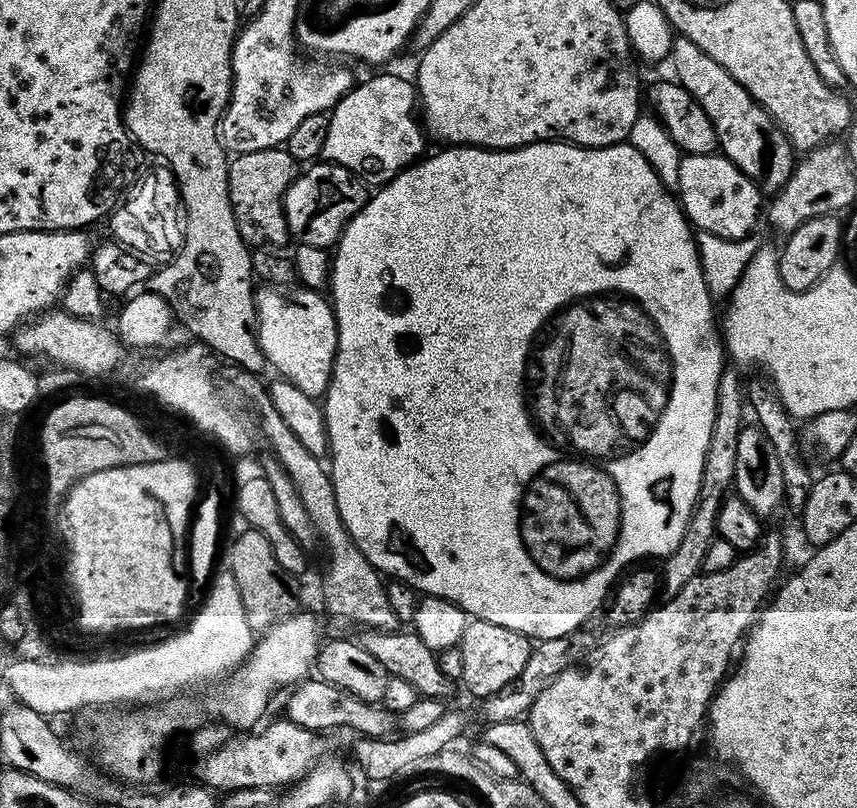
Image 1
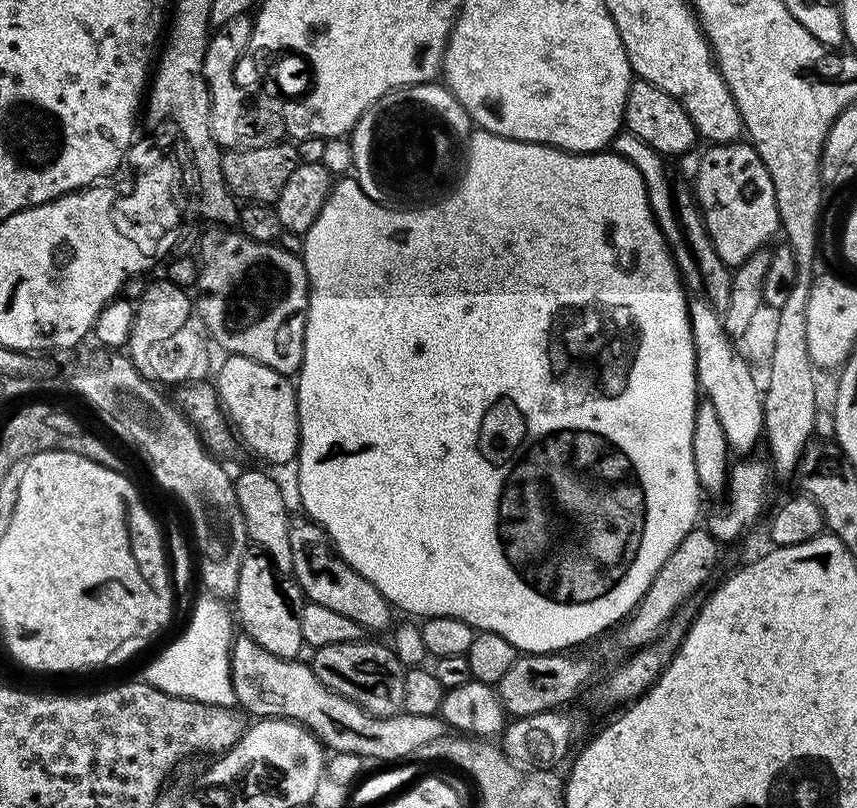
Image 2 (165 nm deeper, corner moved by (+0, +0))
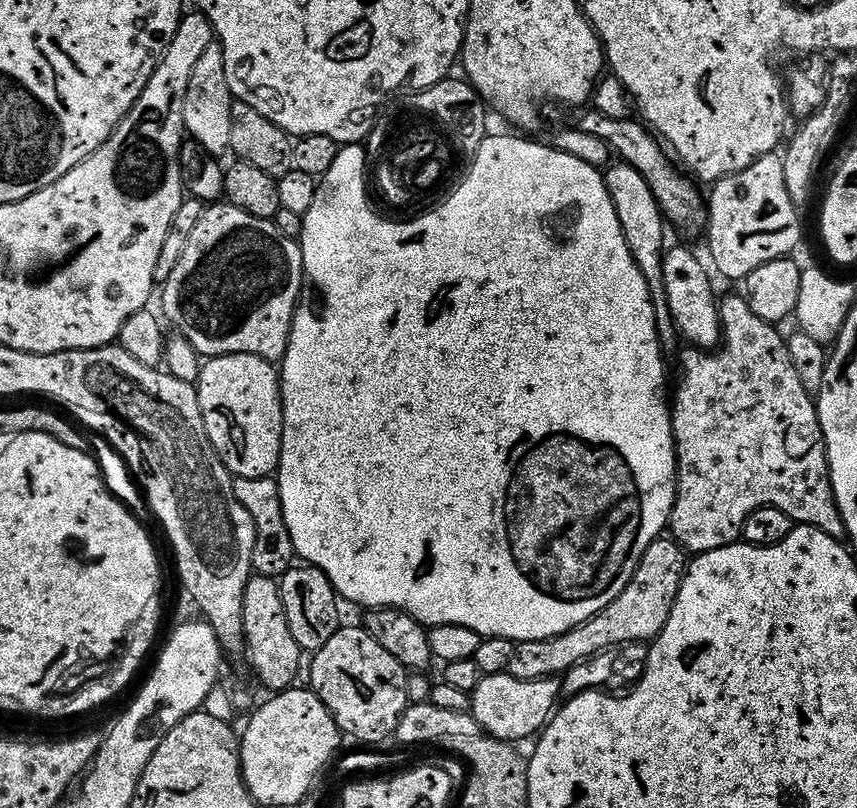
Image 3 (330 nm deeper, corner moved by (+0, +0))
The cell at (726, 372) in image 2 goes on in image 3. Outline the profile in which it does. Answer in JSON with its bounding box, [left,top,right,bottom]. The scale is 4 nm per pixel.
[662,247,722,350]

